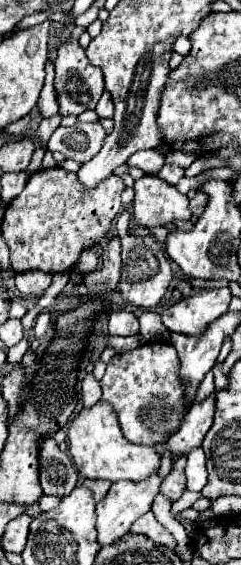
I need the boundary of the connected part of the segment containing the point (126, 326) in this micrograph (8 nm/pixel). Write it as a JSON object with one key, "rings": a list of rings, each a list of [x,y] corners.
{"rings":[[[113,311],[109,315],[109,335],[137,335],[139,333],[139,319],[133,311]]]}

